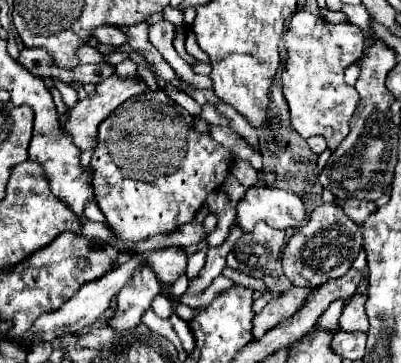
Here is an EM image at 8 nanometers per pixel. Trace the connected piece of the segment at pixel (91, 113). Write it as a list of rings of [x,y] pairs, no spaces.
[[[112,74],[108,80],[96,84],[96,90],[92,94],[88,94],[84,100],[80,100],[72,110],[70,110],[70,118],[64,122],[64,130],[72,136],[74,144],[80,150],[88,150],[88,148],[96,148],[96,134],[98,134],[98,126],[104,118],[108,118],[110,112],[114,112],[122,102],[126,102],[128,98],[142,94],[148,90],[148,84],[142,78],[136,76],[128,76],[128,78],[120,78],[116,74]]]

